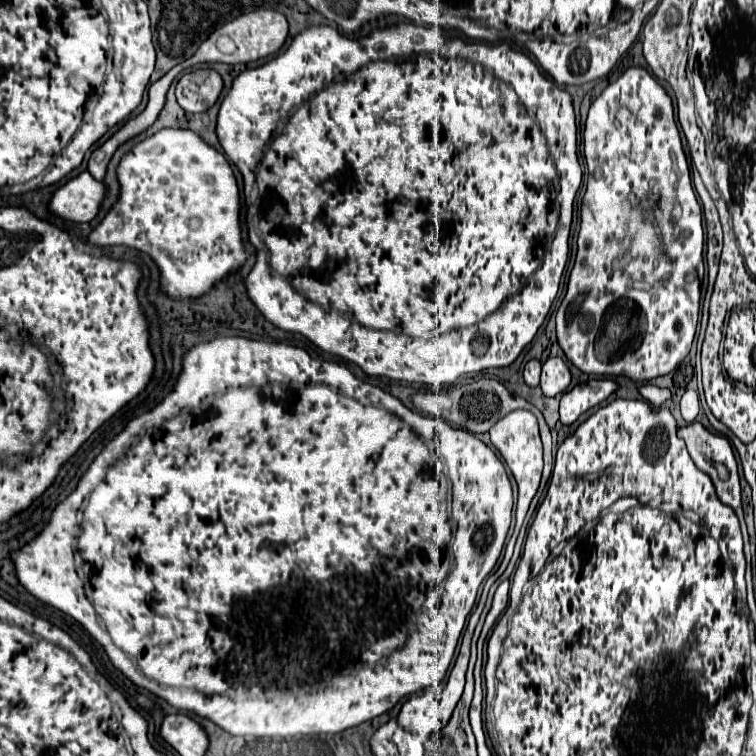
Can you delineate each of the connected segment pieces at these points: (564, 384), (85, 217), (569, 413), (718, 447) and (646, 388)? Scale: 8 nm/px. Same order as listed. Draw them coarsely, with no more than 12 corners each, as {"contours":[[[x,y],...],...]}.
{"contours":[[[563,359],[543,363],[543,395],[561,395],[571,383]],[[83,171],[55,191],[49,213],[87,223],[97,215],[103,183]],[[591,379],[563,393],[561,423],[571,425],[603,403],[617,385]],[[701,423],[679,427],[693,463],[739,517],[738,463],[728,439]],[[651,383],[641,387],[643,395],[655,409],[671,399],[671,391]]]}

